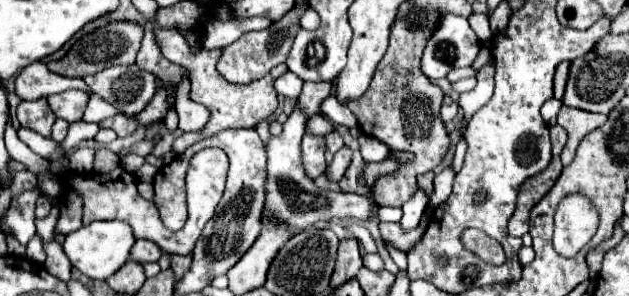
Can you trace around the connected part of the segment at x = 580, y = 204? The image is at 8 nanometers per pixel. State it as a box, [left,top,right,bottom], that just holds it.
[553,194,597,256]

